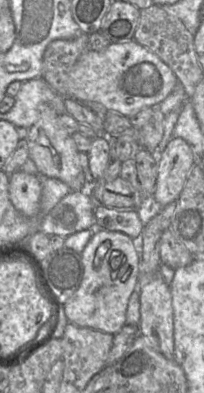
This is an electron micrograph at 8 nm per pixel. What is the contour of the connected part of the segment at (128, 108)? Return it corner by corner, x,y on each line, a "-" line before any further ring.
129,40
111,43
102,51
84,52
67,77
66,97
99,102
128,117
140,109
158,107
177,84
178,79
168,65
135,40

